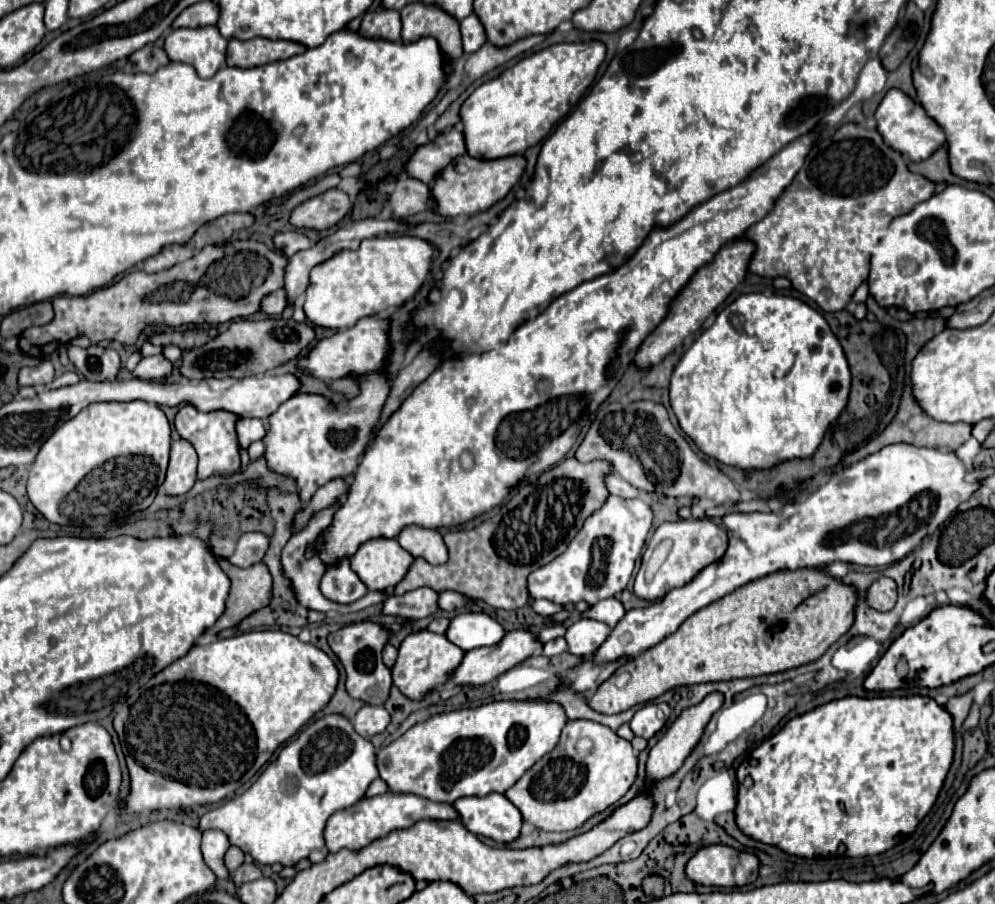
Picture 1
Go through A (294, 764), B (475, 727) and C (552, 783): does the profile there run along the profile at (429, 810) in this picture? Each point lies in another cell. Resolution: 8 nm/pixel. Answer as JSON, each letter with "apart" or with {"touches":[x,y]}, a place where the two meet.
{"A":{"touches":[332,814]},"B":{"touches":[421,796]},"C":"apart"}

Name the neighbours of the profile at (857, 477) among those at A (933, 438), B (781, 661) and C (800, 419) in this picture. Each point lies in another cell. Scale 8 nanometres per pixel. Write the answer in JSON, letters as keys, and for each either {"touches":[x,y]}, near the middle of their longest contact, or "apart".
{"A":{"touches":[896,443]},"B":{"touches":[721,598]},"C":"apart"}

